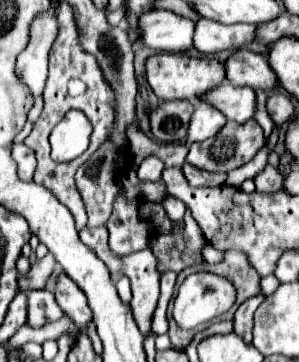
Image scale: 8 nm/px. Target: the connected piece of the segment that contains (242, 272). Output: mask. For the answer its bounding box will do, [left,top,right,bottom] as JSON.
[178,253,260,305]

